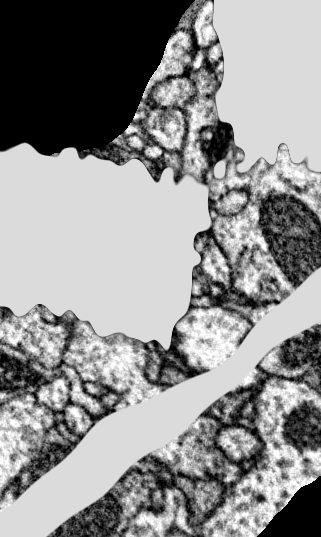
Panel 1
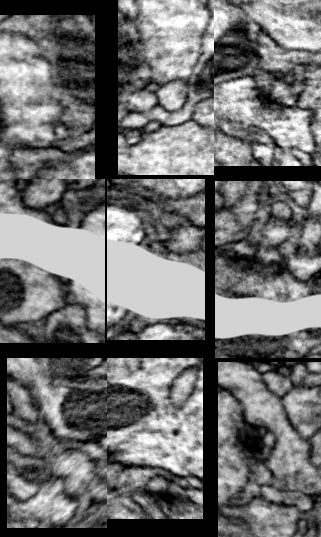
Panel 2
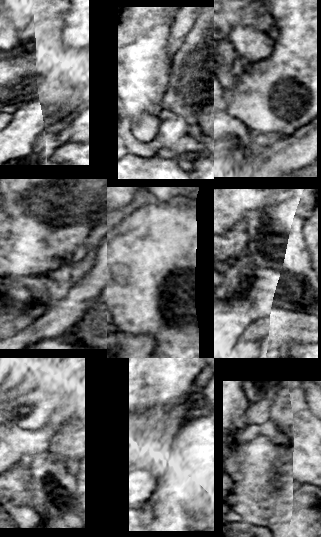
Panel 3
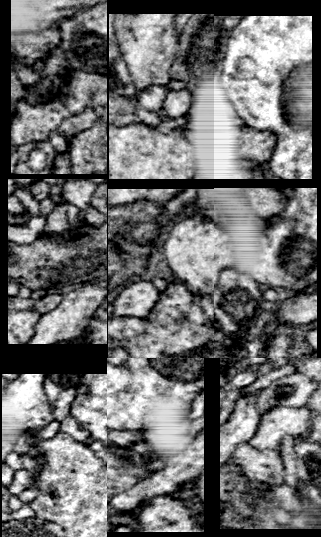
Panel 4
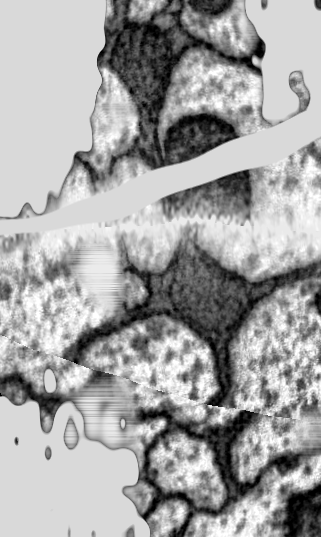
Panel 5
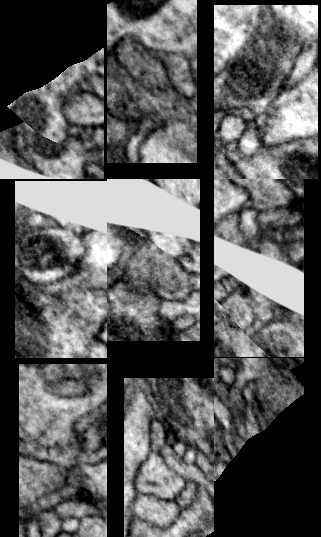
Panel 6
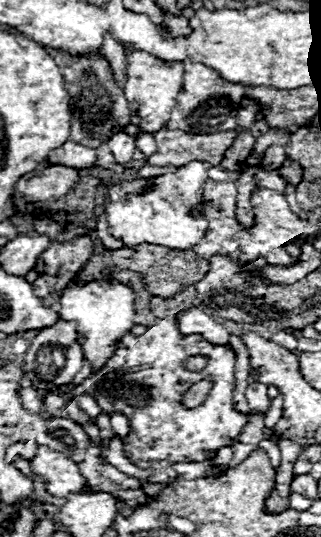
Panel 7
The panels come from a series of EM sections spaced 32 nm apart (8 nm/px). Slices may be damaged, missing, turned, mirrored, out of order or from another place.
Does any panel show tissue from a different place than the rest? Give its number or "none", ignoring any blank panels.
5

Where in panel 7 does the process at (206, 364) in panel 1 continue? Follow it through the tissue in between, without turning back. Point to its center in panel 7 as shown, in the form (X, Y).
(104, 312)

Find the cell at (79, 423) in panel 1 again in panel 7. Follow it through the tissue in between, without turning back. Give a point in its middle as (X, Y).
(123, 147)

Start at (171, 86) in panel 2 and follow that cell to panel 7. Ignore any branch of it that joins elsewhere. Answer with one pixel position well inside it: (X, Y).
(147, 145)

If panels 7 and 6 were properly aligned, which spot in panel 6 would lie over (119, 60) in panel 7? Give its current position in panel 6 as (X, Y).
(301, 75)

